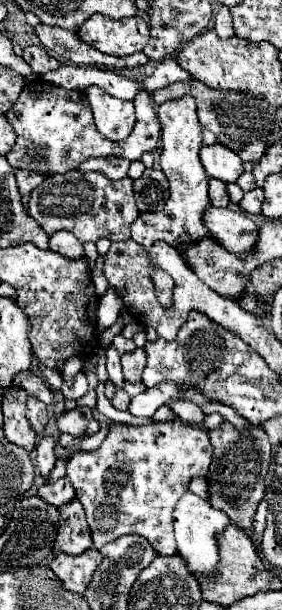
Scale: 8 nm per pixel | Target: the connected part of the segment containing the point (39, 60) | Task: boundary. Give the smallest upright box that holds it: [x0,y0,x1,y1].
[21,46,61,74]

